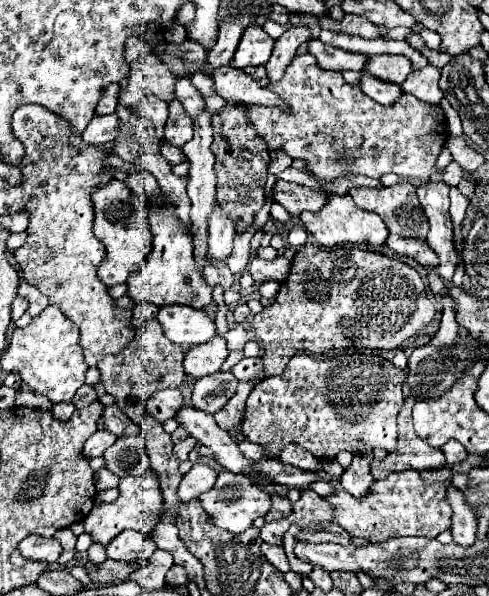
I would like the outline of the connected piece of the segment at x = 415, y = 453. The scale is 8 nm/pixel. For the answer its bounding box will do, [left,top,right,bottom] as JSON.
[371,396,445,478]

